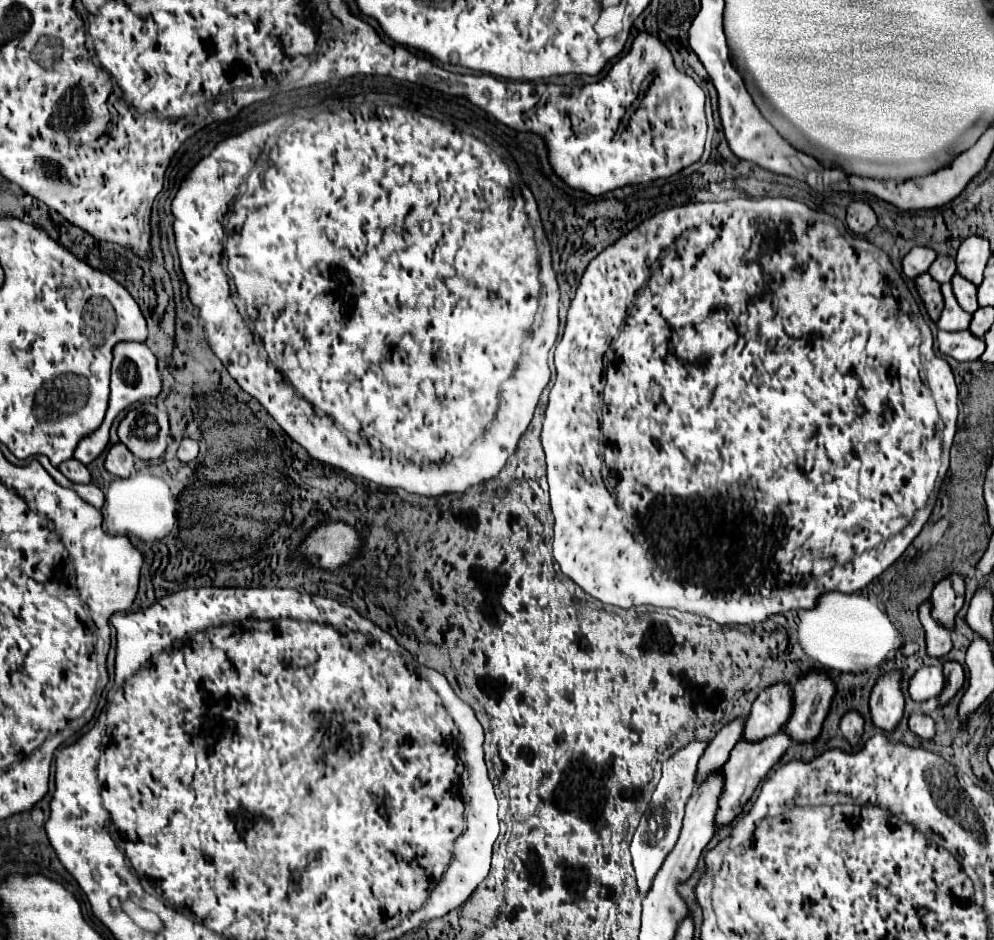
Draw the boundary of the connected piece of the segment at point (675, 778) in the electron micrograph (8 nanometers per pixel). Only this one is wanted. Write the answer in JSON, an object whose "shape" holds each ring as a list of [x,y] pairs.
{"shape":[[[692,741],[682,751],[678,751],[674,757],[670,757],[662,767],[662,779],[660,779],[660,783],[650,799],[650,805],[648,805],[646,813],[642,815],[640,825],[630,843],[632,865],[634,865],[636,885],[638,885],[640,895],[646,895],[650,891],[650,883],[652,883],[656,871],[662,867],[666,855],[672,851],[672,847],[678,841],[678,835],[682,829],[682,819],[684,819],[684,807],[694,791],[696,765],[698,765],[698,759],[702,757],[704,749],[706,749],[704,741]]]}

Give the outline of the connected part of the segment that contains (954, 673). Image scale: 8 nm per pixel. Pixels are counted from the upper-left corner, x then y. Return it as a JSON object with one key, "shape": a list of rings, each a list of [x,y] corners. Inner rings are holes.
{"shape":[[[944,663],[942,673],[946,679],[946,687],[942,689],[942,693],[938,697],[938,705],[946,705],[964,683],[964,667],[960,663]]]}

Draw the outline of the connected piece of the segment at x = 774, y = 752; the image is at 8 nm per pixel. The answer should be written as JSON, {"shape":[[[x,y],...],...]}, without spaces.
{"shape":[[[786,733],[770,735],[770,737],[762,739],[760,743],[744,743],[744,741],[736,743],[736,747],[732,749],[726,765],[722,767],[724,769],[724,785],[722,785],[722,799],[718,801],[718,817],[714,817],[714,829],[716,831],[730,825],[742,813],[742,807],[752,797],[756,785],[766,777],[770,767],[780,761],[780,757],[790,747],[790,743],[792,741]]]}

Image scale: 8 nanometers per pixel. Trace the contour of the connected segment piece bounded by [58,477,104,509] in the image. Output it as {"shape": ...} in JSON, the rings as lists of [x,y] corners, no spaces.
{"shape":[[[62,477],[62,481],[58,481],[62,487],[70,487],[72,491],[76,491],[86,503],[94,505],[96,509],[102,509],[104,505],[104,493],[94,485],[94,483],[88,483],[88,485],[78,485],[78,483],[72,483],[72,481],[66,481],[66,477]]]}

